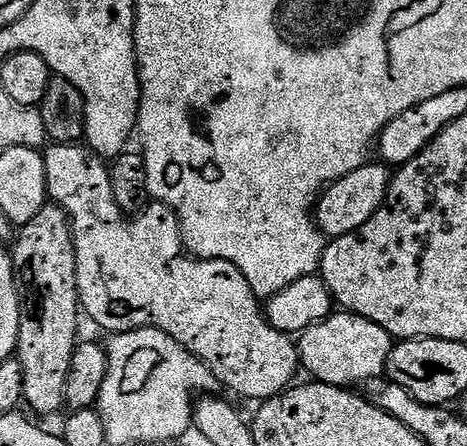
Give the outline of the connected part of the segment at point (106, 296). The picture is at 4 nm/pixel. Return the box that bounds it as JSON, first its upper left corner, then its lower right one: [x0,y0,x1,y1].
[44,143,300,402]

